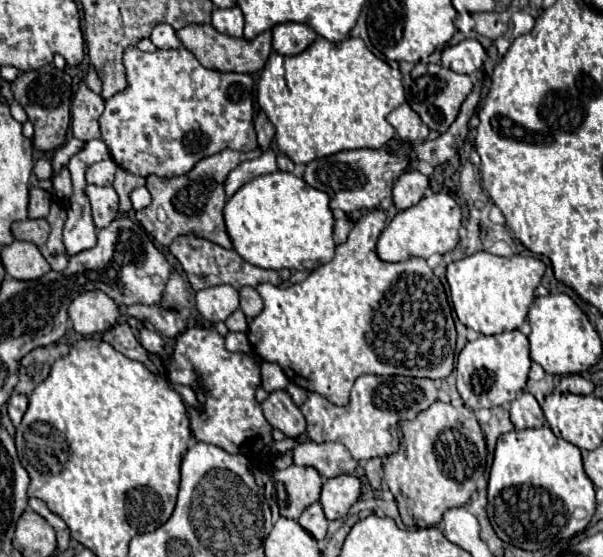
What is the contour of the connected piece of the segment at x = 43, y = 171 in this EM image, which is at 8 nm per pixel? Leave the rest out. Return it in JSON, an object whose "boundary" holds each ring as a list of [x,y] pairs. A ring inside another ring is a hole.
{"boundary":[[[37,158],[33,174],[35,174],[37,180],[49,180],[49,176],[51,176],[51,162],[45,160],[45,158]]]}

